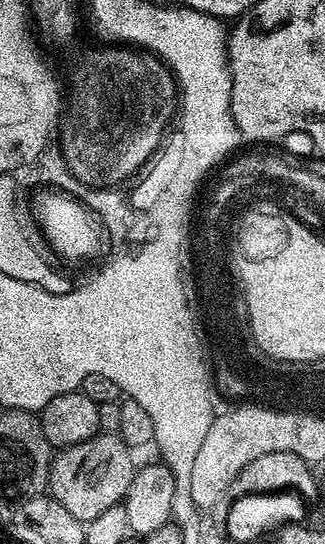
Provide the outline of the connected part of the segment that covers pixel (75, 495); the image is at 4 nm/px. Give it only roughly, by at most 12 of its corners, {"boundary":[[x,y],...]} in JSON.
{"boundary":[[100,432],[58,449],[48,493],[83,523],[124,503],[134,451]]}

